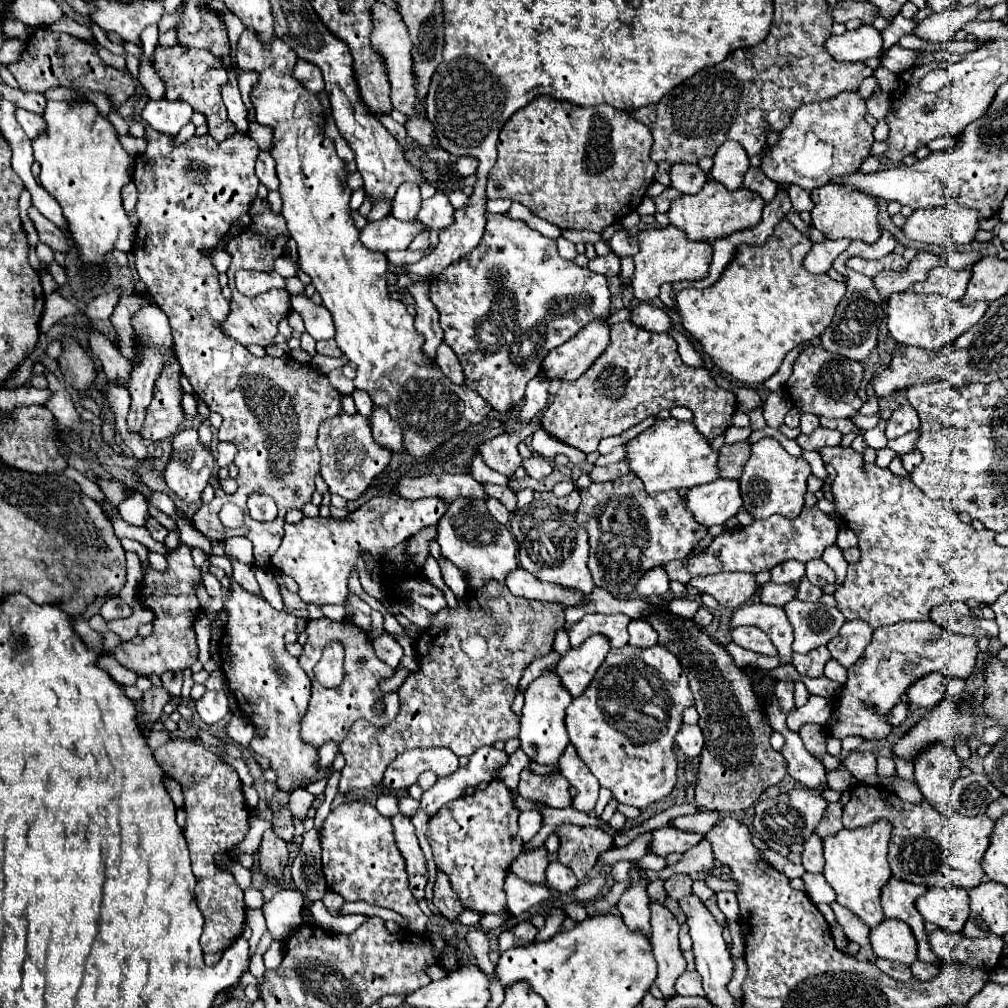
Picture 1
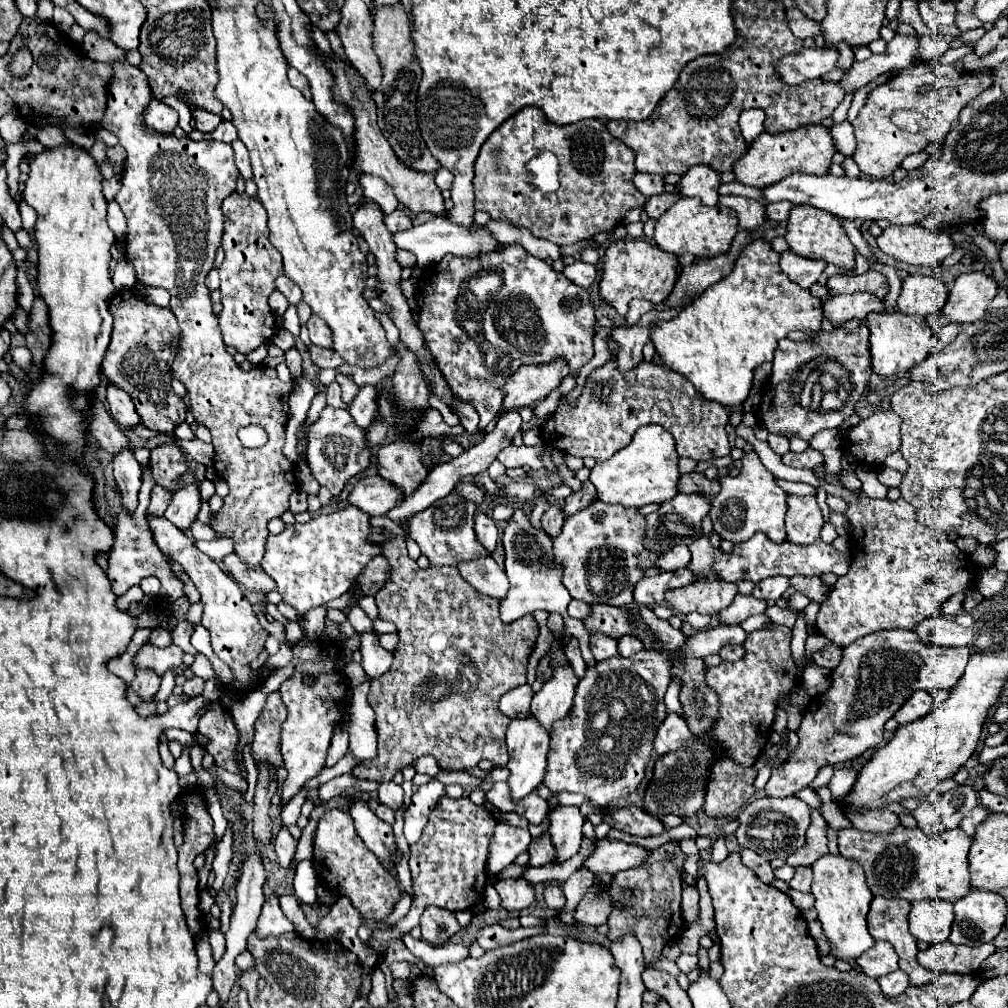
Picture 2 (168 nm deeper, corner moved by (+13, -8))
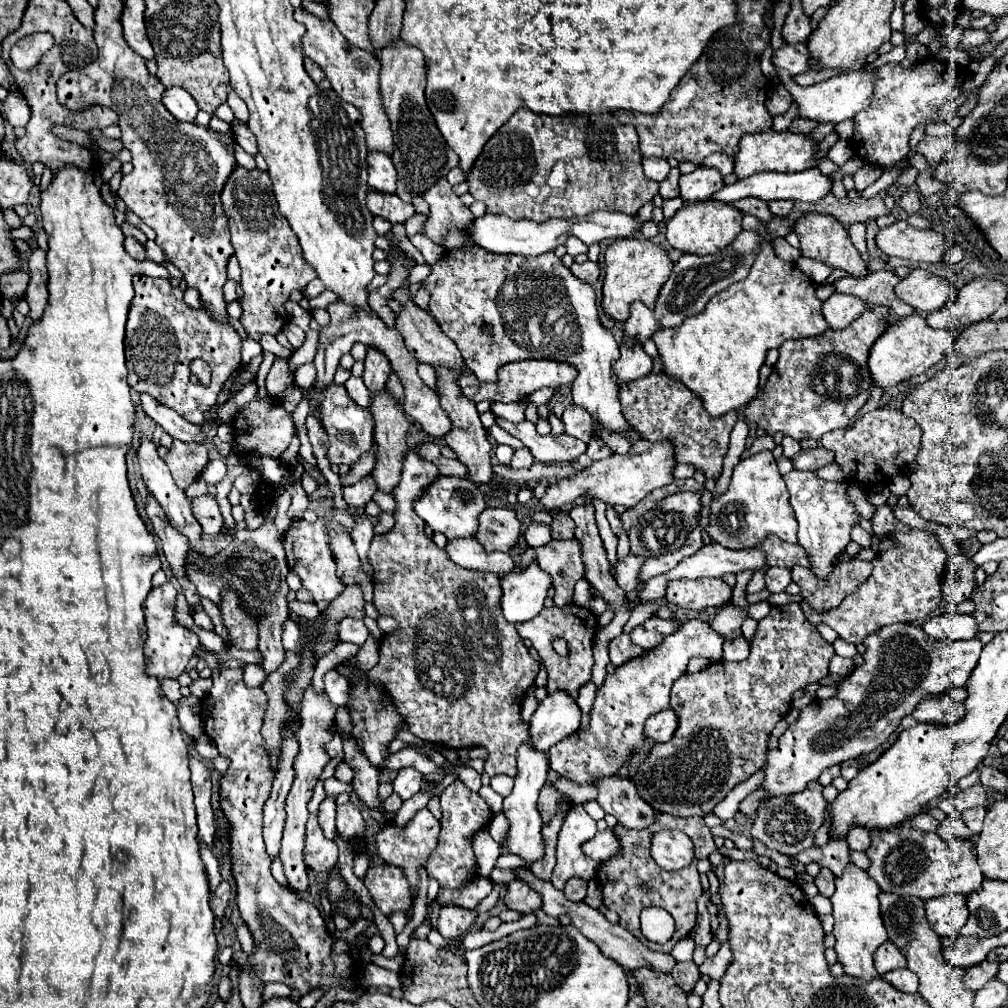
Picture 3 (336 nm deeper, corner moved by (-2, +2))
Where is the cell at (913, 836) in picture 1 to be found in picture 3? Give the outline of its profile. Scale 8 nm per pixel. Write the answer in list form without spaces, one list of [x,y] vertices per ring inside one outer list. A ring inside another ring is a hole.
[[[902,824],[886,832],[872,832],[872,846],[866,852],[872,862],[868,874],[878,882],[882,892],[890,894],[916,896],[922,900],[938,898],[944,894],[968,896],[980,888],[984,880],[972,848],[974,846],[970,840],[944,842],[936,832],[920,832],[910,824]]]

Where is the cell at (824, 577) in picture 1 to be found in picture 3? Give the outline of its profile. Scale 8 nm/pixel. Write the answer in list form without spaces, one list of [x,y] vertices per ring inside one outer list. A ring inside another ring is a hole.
[[[848,560],[838,562],[828,578],[820,580],[808,568],[792,568],[792,582],[800,586],[800,594],[804,602],[818,612],[828,612],[836,608],[848,594],[856,592],[864,580],[872,574],[872,562],[864,560]]]

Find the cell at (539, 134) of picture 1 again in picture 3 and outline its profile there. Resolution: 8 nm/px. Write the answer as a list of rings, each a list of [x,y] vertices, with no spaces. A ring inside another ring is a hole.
[[[520,108],[482,148],[480,156],[476,158],[472,170],[466,174],[466,184],[470,186],[470,194],[474,196],[474,200],[480,200],[486,204],[486,212],[488,214],[506,214],[508,218],[512,220],[548,220],[548,218],[576,218],[576,216],[586,216],[586,214],[592,214],[592,212],[598,212],[598,210],[606,210],[606,212],[626,212],[626,214],[636,214],[646,202],[652,202],[652,198],[658,194],[658,182],[650,180],[644,176],[642,172],[642,156],[638,152],[638,136],[636,136],[636,130],[632,126],[622,126],[614,114],[594,114],[592,118],[590,116],[544,116],[544,114],[534,114],[532,110],[528,108]],[[562,160],[566,164],[566,174],[568,174],[568,188],[566,190],[554,190],[554,196],[544,196],[546,192],[546,178],[552,170],[552,166]]]

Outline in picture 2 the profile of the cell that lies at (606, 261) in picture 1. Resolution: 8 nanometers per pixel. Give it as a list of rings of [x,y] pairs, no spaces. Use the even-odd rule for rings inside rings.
[[[577,260],[577,262],[569,264],[569,266],[565,266],[563,274],[565,274],[571,282],[575,282],[577,286],[589,288],[589,286],[595,282],[595,278],[597,278],[597,268],[595,268],[593,264],[585,264],[585,262]]]

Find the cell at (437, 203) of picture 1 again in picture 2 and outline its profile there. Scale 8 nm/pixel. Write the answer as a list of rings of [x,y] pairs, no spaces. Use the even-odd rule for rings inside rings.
[[[395,210],[393,214],[385,214],[385,224],[391,234],[399,230],[409,230],[413,226],[413,218],[407,216],[403,210]]]

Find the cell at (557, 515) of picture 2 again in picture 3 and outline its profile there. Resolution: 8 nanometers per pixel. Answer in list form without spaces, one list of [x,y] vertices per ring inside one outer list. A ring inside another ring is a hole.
[[[556,512],[554,520],[550,524],[550,530],[552,530],[552,538],[556,538],[556,540],[572,540],[574,524],[572,524],[572,518],[568,516],[568,512]]]

